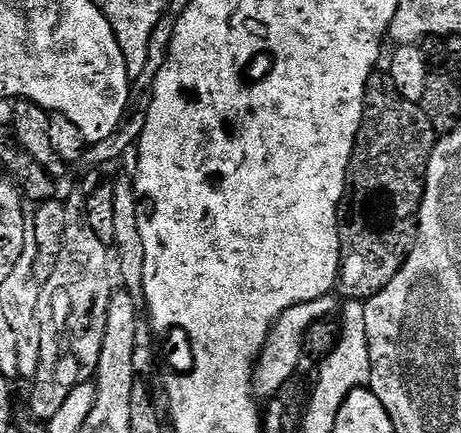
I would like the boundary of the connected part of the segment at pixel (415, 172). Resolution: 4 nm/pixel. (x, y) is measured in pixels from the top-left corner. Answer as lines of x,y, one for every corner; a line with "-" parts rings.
390,73
371,74
369,83
367,84
367,93
363,96
363,118
361,119
361,127
357,131
357,139
353,147
353,155
349,159
349,167
347,168
347,186
343,192
343,198
347,201
347,213
339,213
339,279
338,284
343,285
343,297
347,299
366,299
377,295
385,287
389,287
389,283
393,283
393,279
397,275
397,271
401,271
401,267
407,262
407,257
411,254
411,249
415,245
415,237
419,234
419,208
423,202
423,193
427,190
427,168
429,167
429,159
431,152
435,146
437,134
433,123
429,123
429,115
425,115
422,104
418,101
410,101
405,99
405,95
401,95
401,91
397,91
397,83
393,83

